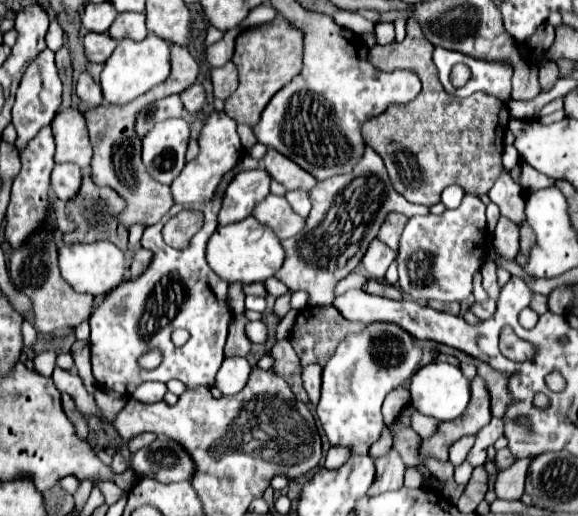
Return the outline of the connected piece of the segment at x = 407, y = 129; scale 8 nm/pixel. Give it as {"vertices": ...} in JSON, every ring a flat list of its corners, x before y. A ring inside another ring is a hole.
{"vertices":[[409,17,407,37,401,43,393,41,385,47,377,45,369,51,369,63,373,67,381,71,409,69,419,75,423,89,411,103,390,105,385,113,367,119,361,127,365,145,373,147,383,157,395,191,407,201,425,207,439,203,441,191,449,185,459,185,469,195,489,193,503,169,503,135,511,117,509,107,491,95,471,95,469,99,453,99,453,95,445,95,431,61,433,49,435,47,425,37,419,21]]}

